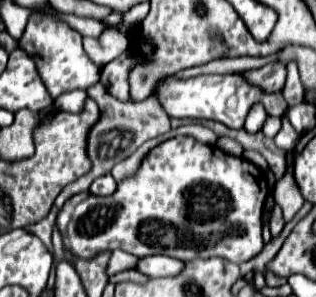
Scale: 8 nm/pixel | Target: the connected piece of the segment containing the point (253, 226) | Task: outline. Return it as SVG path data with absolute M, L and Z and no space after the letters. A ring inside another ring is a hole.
M177 135L151 149L149 155L143 159L135 177L119 183L115 195L97 197L85 191L67 199L65 205L59 209L57 229L67 239L69 239L69 229L75 229L81 237L89 239L85 247L65 245L69 251L75 251L75 257L79 259L93 259L103 251L123 249L137 257L161 253L181 261L223 257L229 259L231 263L245 263L255 255L259 255L263 249L261 215L267 195L269 195L269 187L263 169L259 169L245 157L227 155L215 145L205 145L189 135ZM205 207L219 207L221 211L211 217Z

